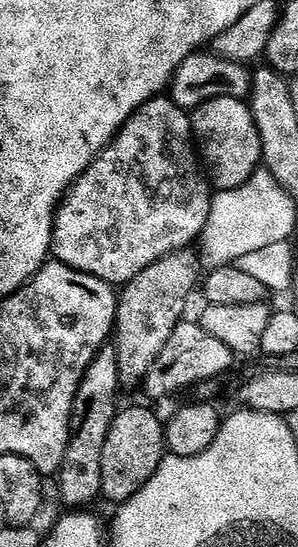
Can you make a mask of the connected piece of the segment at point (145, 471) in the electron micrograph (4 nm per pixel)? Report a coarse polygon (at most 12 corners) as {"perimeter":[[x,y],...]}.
{"perimeter":[[148,407],[117,410],[102,445],[101,496],[123,505],[166,454]]}

